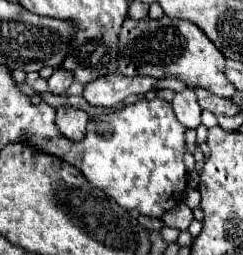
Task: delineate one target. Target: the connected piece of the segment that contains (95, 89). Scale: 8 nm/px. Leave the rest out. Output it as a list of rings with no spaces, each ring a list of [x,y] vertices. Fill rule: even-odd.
[[[106,75],[98,77],[84,87],[84,99],[90,105],[112,107],[124,101],[130,95],[144,95],[156,89],[158,79],[154,77],[124,77],[124,75]]]

